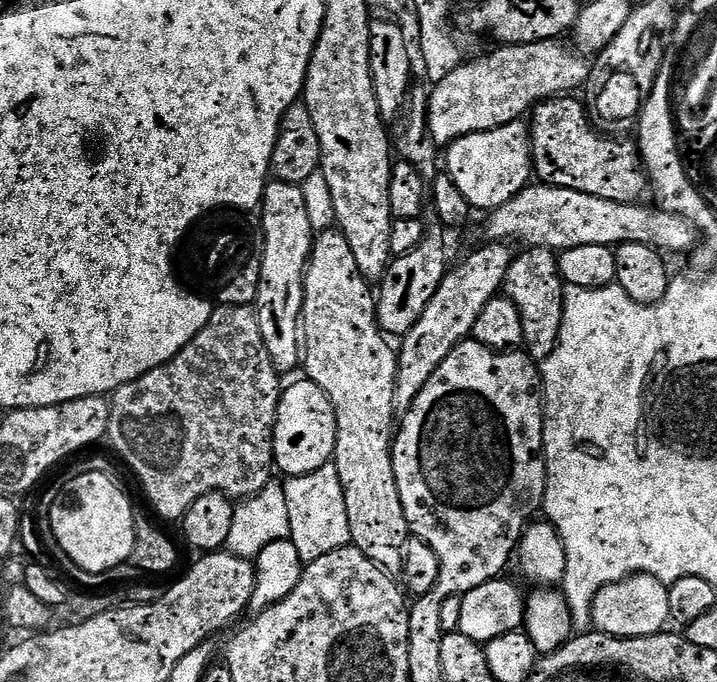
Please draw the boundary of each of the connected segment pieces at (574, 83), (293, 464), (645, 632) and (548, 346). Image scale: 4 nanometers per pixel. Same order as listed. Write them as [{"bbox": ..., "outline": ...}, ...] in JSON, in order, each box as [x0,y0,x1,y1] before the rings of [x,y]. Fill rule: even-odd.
[{"bbox":[428,40,589,146],"outline":[[[539,40],[533,44],[505,44],[497,49],[497,52],[492,52],[481,60],[474,60],[470,64],[462,62],[446,78],[431,85],[428,94],[428,129],[436,145],[447,146],[466,134],[517,123],[523,117],[520,115],[524,111],[525,115],[543,100],[575,93],[575,88],[576,91],[583,89],[588,82],[589,61],[575,51],[567,52],[556,40]]]},{"bbox":[272,378,336,477],"outline":[[[301,378],[297,384],[292,384],[283,389],[278,402],[278,414],[274,426],[272,439],[272,458],[277,469],[285,472],[285,477],[305,476],[318,470],[333,459],[336,451],[336,415],[334,406],[327,394],[316,385],[313,380]]]},{"bbox":[591,574,670,640],"outline":[[[637,574],[625,580],[600,588],[592,603],[591,627],[607,636],[618,636],[621,640],[639,636],[658,636],[670,624],[669,585],[658,578]]]},{"bbox":[503,247,565,362],"outline":[[[529,247],[521,256],[519,253],[504,279],[503,291],[518,306],[518,314],[522,314],[523,347],[537,362],[544,361],[560,343],[565,287],[557,253],[550,248]]]}]

